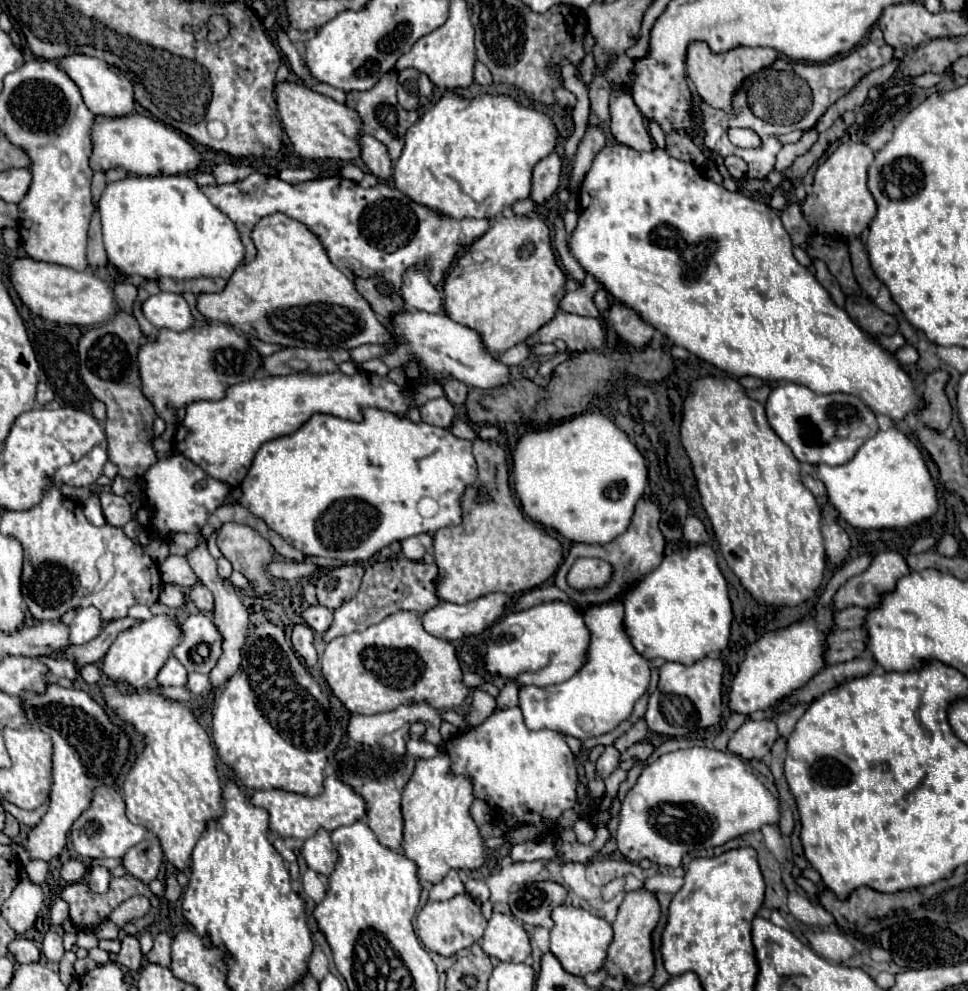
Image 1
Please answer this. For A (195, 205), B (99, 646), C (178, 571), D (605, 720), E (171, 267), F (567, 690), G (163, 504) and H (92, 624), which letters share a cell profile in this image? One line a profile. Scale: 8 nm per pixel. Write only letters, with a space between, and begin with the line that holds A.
A E
B
C
D F
G
H

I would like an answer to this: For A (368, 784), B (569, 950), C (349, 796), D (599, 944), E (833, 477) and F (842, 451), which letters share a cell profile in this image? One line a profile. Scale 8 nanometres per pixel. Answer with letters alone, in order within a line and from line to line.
A
B D
C
E
F

